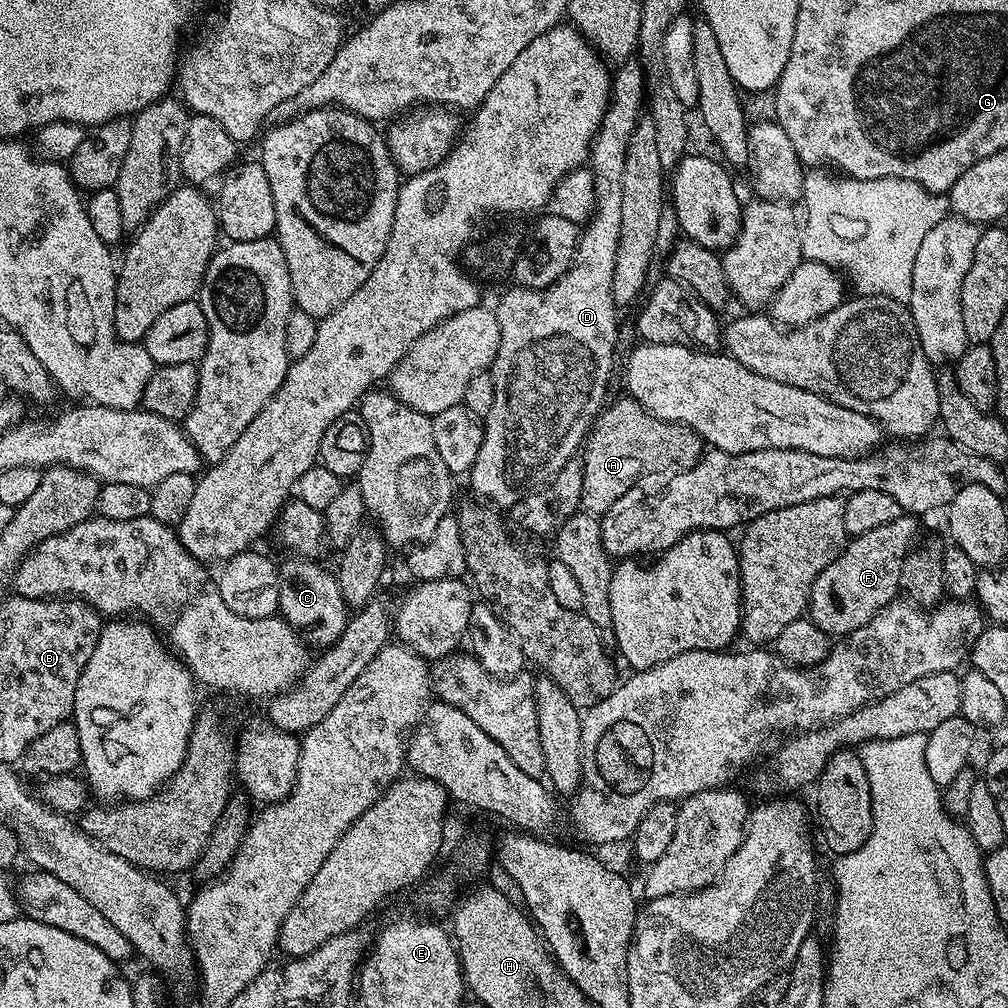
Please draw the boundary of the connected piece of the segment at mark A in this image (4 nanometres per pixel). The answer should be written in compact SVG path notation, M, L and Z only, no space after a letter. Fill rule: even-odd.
M623 398L609 403L592 422L582 444L582 490L580 502L583 511L603 514L612 504L625 499L624 495L643 476L655 472L673 474L694 467L706 452L706 445L693 428L659 420L645 412L637 400Z

